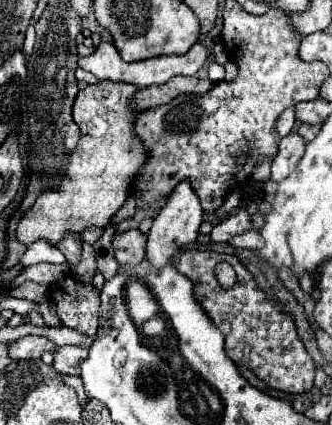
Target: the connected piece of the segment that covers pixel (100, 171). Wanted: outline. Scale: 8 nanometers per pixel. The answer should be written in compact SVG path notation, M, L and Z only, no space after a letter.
M97 82L87 86L85 90L81 90L75 98L73 104L73 120L79 124L81 128L81 140L77 144L77 148L73 150L73 154L65 166L63 174L63 182L61 188L57 192L43 192L37 202L33 204L33 208L21 218L19 226L17 226L17 238L23 244L31 244L39 238L49 240L51 244L57 244L65 232L81 232L87 226L107 226L113 218L113 214L123 206L123 202L129 198L131 194L131 184L135 180L135 176L139 174L141 166L145 166L147 162L147 148L145 142L141 144L133 130L137 116L141 114L139 110L133 110L133 96L135 96L137 88L133 84L125 84L125 82Z

